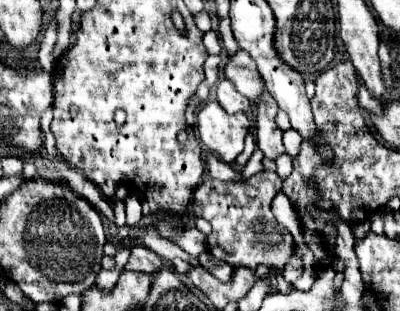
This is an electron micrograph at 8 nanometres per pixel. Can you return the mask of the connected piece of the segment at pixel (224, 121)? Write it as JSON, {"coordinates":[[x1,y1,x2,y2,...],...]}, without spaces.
{"coordinates":[[216,100,206,102,198,112,200,140,226,164,234,164,236,156,244,150,248,130,250,120,246,114,226,114]]}

